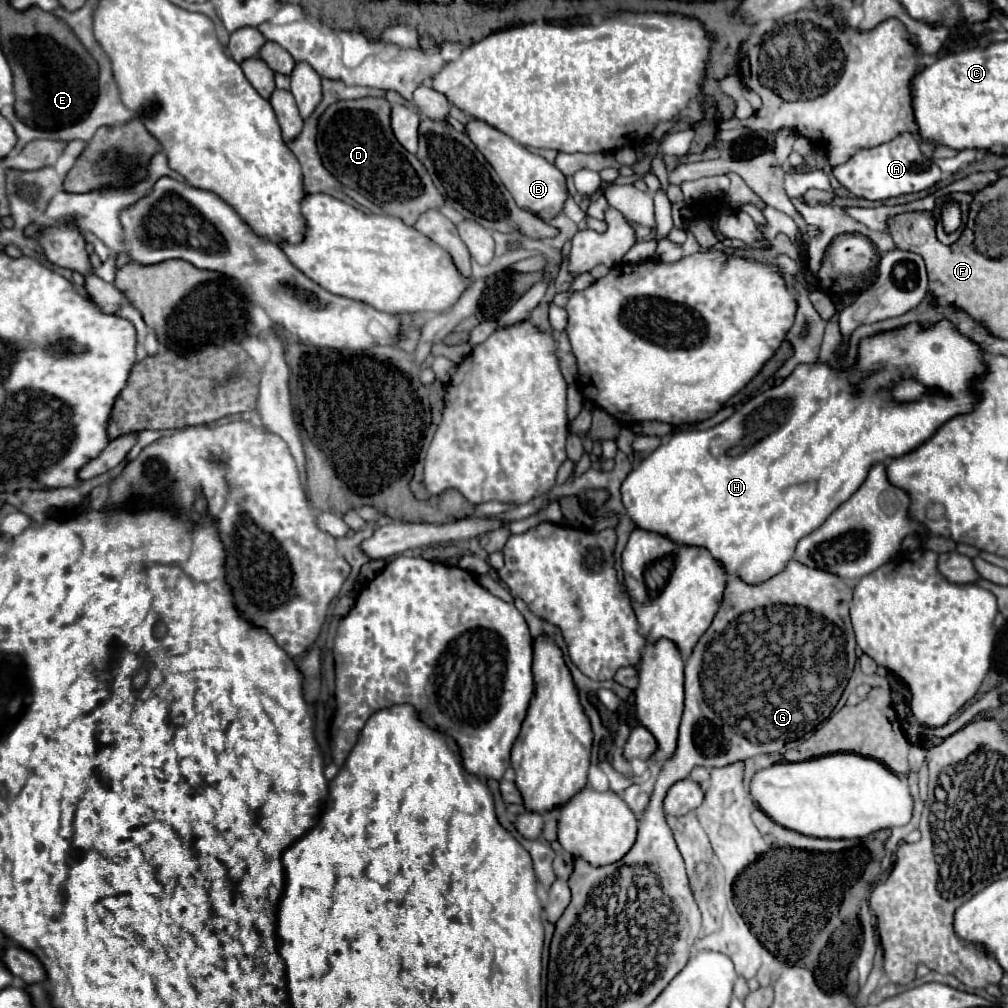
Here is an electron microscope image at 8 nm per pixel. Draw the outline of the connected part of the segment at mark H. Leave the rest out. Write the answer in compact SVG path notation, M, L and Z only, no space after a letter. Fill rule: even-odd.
M938 320L932 326L924 328L918 322L894 328L894 330L886 330L886 332L878 332L874 336L862 338L858 342L858 360L852 368L848 370L834 370L828 364L816 362L816 364L800 364L794 368L794 372L780 384L774 386L754 398L750 398L740 410L736 410L728 420L724 420L722 424L708 428L708 430L690 430L690 432L678 432L672 434L668 440L662 442L660 448L656 448L652 454L648 454L622 482L622 502L624 508L628 510L628 516L634 520L634 526L644 528L644 530L652 530L658 534L664 534L668 538L672 538L678 544L684 546L704 546L712 552L712 556L716 560L720 560L724 564L724 570L730 576L738 576L748 584L760 584L772 576L776 576L778 572L782 572L782 568L786 568L786 564L790 562L790 558L794 556L794 548L798 544L798 540L802 536L808 536L810 532L814 532L842 502L846 502L864 482L868 470L884 460L890 458L898 458L904 456L908 452L912 452L914 448L918 448L920 444L924 444L946 420L950 420L952 416L958 414L966 414L974 410L974 404L978 402L978 396L974 392L972 382L980 376L986 374L986 362L982 360L982 346L978 342L974 342L968 336L962 336L958 332L958 328L948 322L948 320ZM906 370L910 372L908 376L914 378L916 382L920 382L928 394L926 400L916 400L916 402L896 402L888 392L894 388L894 378L896 376L906 376Z

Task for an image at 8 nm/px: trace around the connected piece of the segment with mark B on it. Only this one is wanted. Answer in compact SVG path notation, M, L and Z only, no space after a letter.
M470 118L470 122L466 124L466 134L474 142L474 146L486 156L490 166L498 172L502 184L508 188L508 192L512 194L512 198L520 208L536 214L542 220L550 220L562 212L568 190L564 174L554 164L550 164L538 154L532 154L526 146L518 144L516 140L512 140L510 136L492 128L486 122Z

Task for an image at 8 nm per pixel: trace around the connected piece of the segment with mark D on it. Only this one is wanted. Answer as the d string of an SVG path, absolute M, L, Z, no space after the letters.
M368 96L330 104L318 118L316 146L324 168L338 182L360 192L380 206L384 214L396 216L408 226L414 226L422 212L444 204L422 162L414 154L408 154L394 138L390 128L390 102L386 98Z

